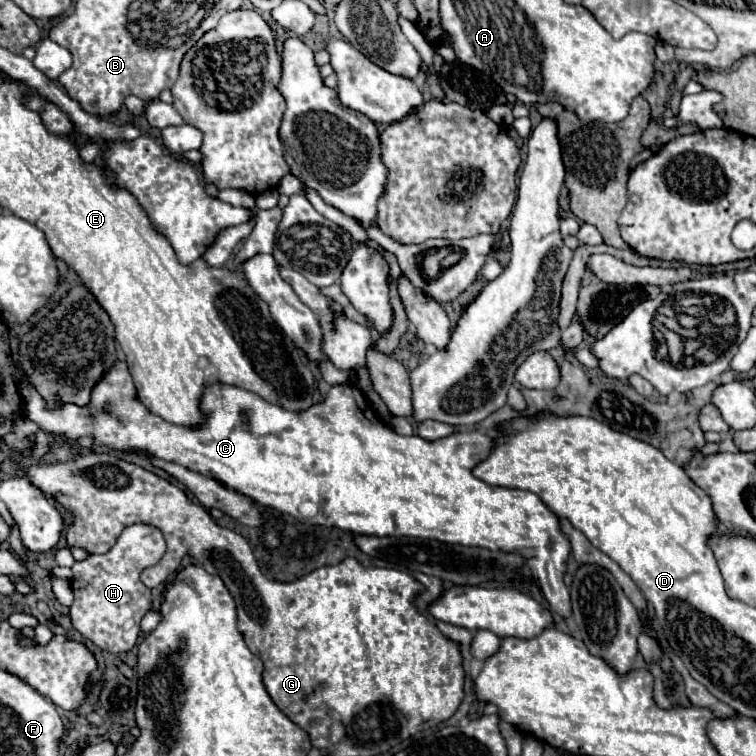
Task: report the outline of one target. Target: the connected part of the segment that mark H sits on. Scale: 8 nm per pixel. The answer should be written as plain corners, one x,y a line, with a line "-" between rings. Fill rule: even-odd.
135,523
123,529
111,551
89,555
85,561
75,563
71,567
71,589
75,595
71,605
73,627
103,651
113,655
129,651
141,637
141,617
151,609
151,591
141,583
139,575
143,569
159,563
165,547
165,537
157,527

